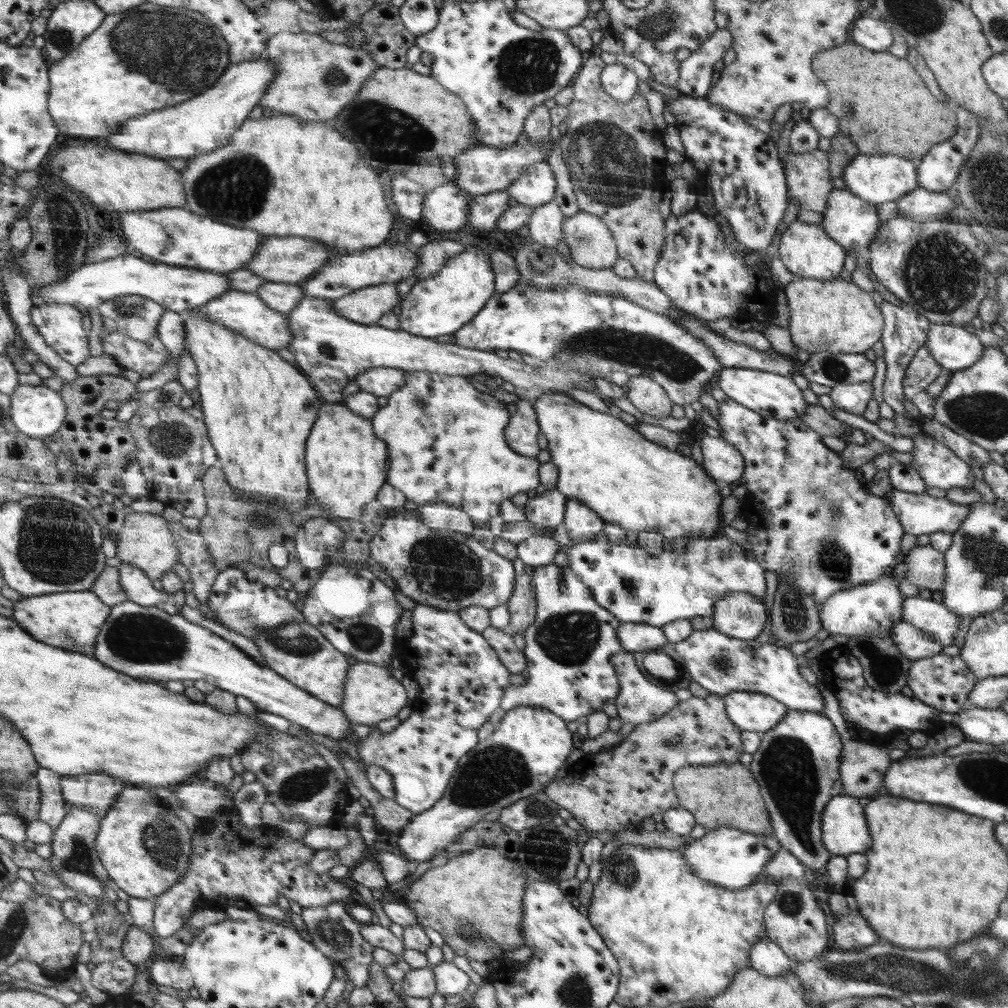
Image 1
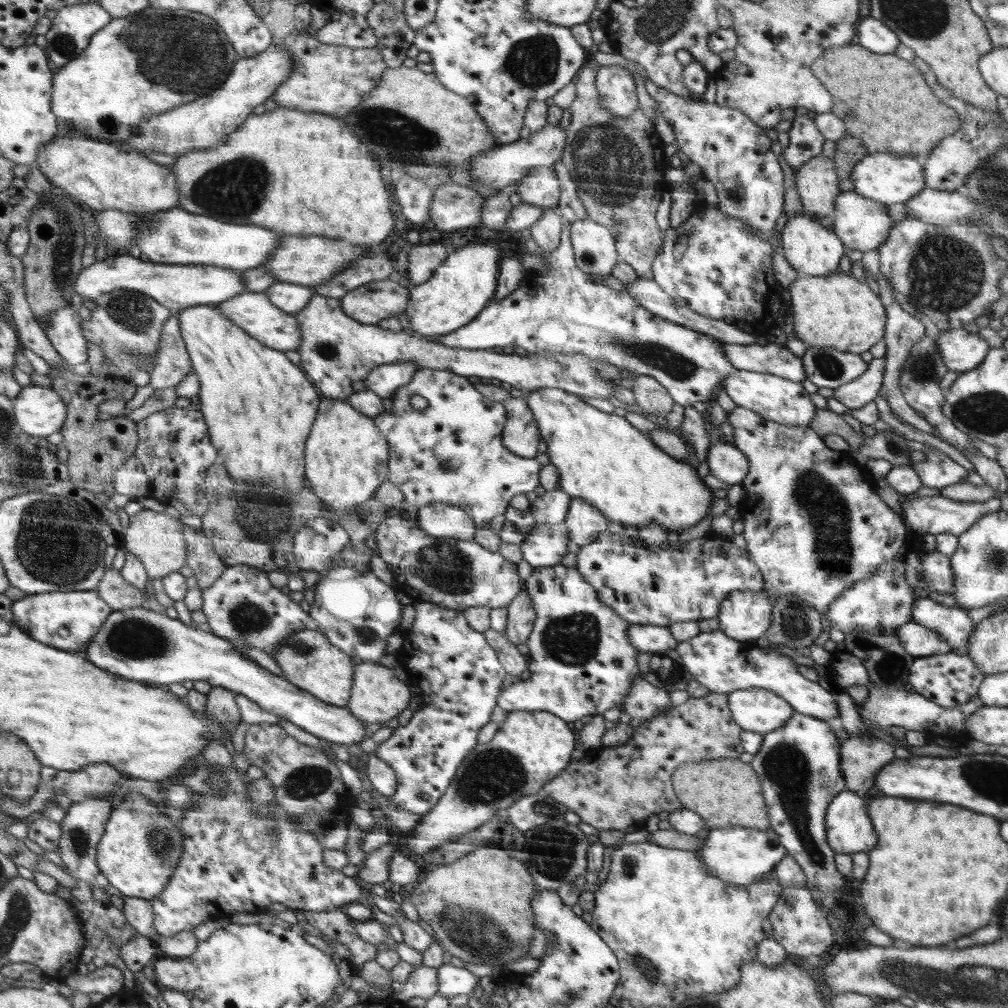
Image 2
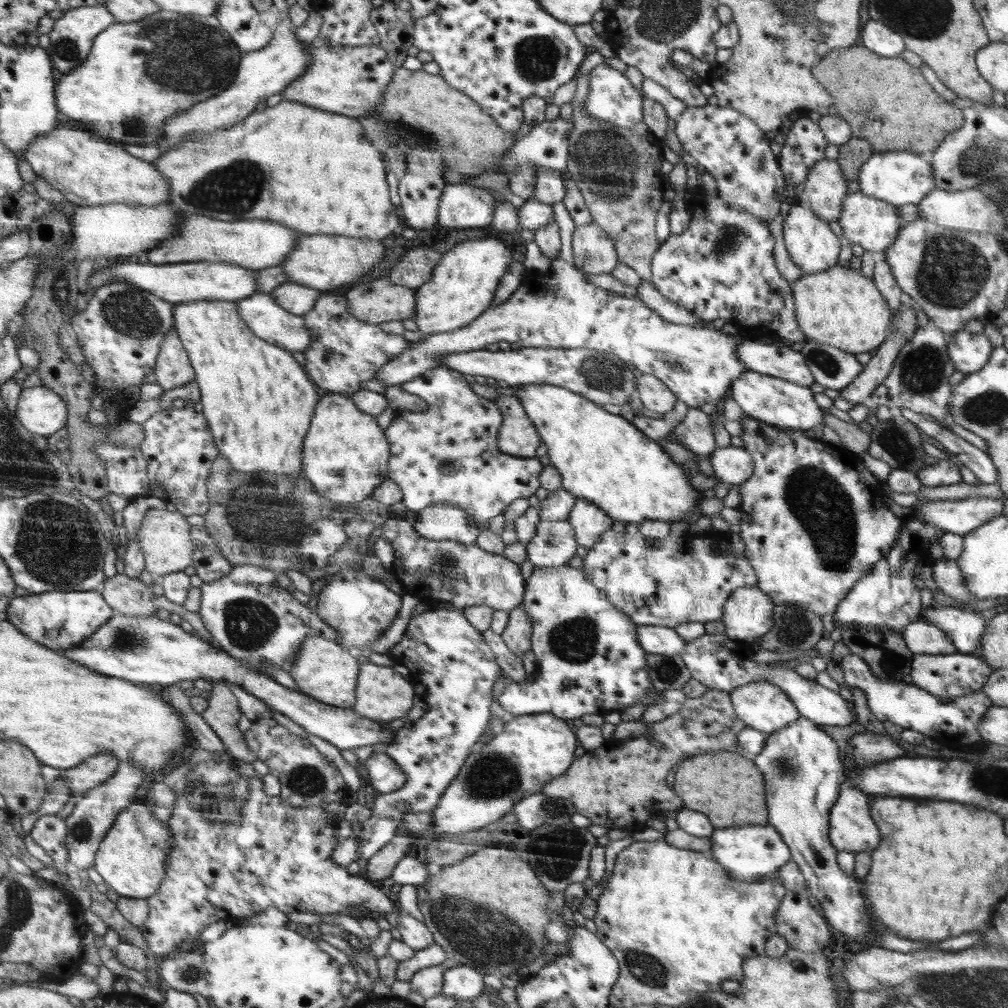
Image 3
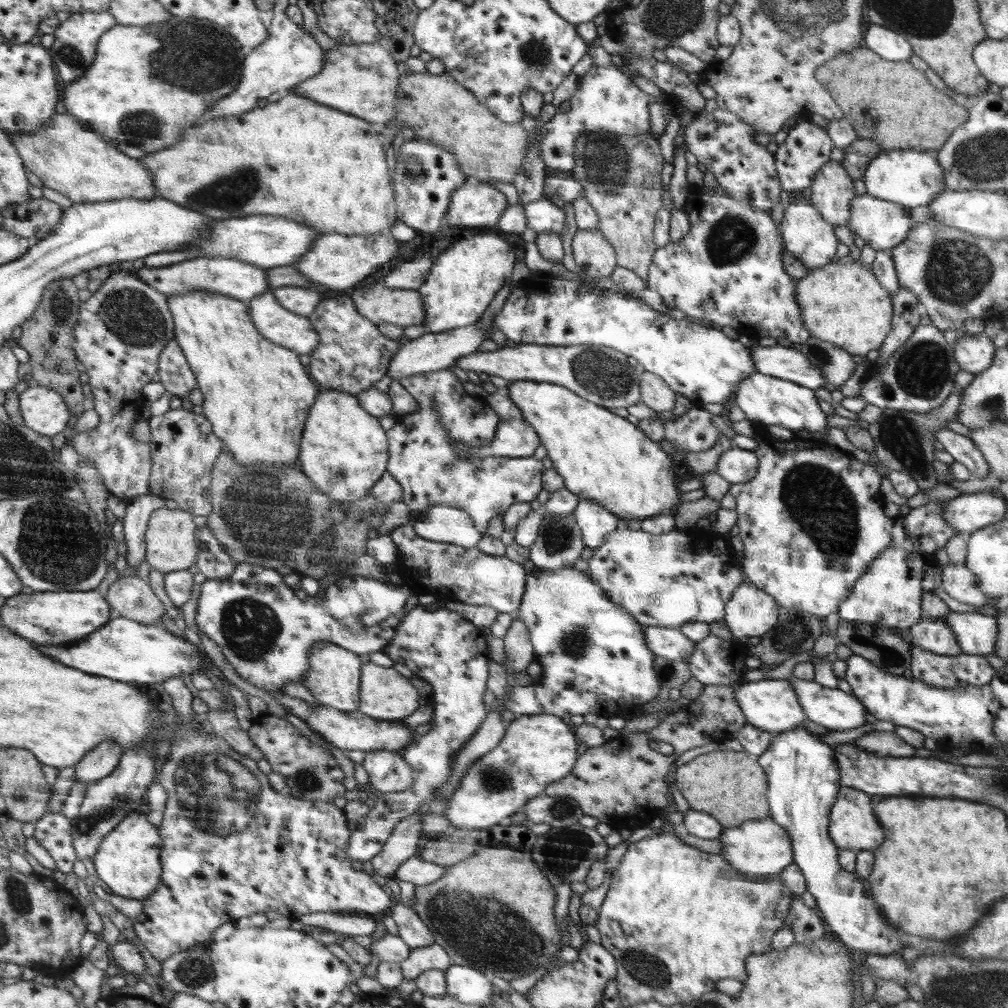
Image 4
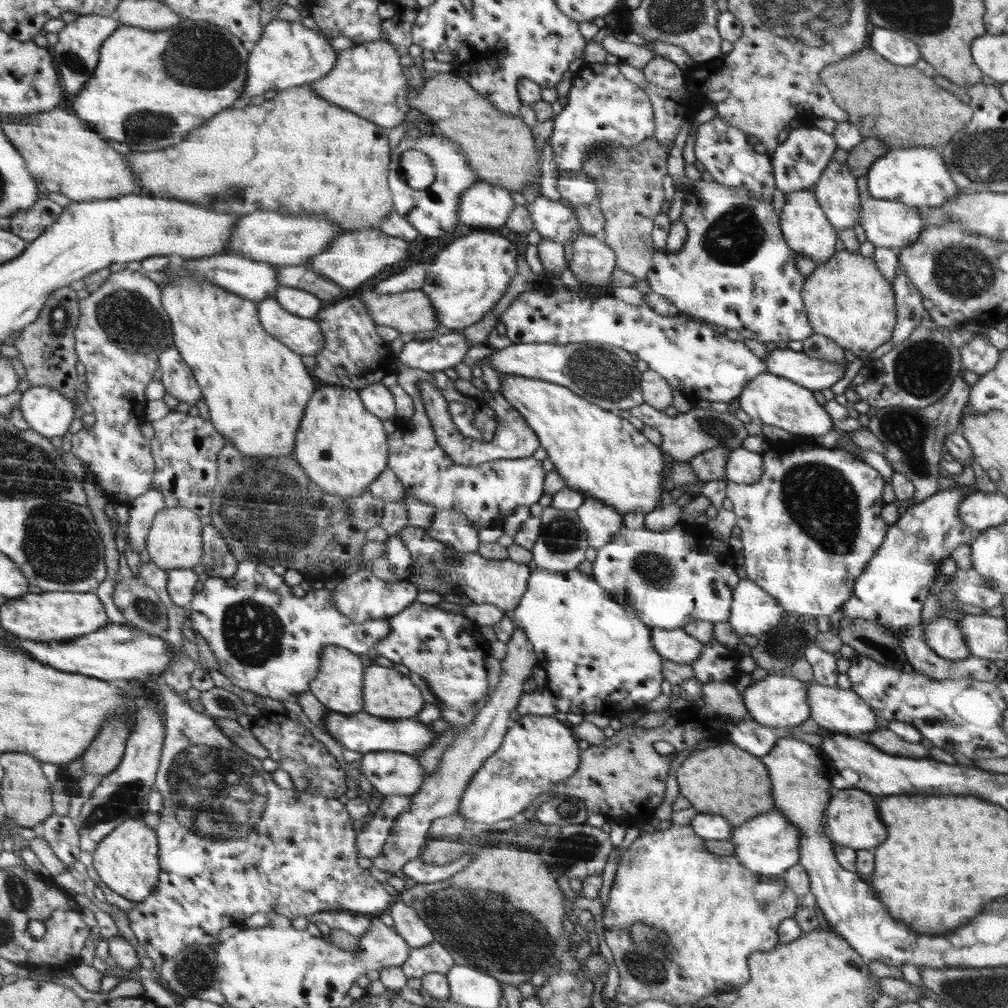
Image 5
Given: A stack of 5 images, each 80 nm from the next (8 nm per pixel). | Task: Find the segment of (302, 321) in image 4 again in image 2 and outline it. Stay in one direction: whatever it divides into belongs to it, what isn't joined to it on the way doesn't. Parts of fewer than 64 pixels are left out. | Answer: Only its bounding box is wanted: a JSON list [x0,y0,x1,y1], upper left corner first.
[216,291,302,351]

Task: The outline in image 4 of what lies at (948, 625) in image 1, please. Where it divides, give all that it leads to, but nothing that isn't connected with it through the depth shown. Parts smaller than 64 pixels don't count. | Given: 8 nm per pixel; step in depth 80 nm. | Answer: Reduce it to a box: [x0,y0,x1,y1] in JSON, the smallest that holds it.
[943,611,998,654]

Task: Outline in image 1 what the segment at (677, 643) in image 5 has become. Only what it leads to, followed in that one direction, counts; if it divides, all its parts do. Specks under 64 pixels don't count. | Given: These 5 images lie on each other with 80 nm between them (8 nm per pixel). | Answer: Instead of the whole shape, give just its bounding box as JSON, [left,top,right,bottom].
[618,623,667,652]

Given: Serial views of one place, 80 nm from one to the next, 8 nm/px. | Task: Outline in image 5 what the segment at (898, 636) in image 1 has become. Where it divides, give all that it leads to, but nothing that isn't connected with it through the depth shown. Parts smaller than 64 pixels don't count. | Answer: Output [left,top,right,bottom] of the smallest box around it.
[923,617,972,660]

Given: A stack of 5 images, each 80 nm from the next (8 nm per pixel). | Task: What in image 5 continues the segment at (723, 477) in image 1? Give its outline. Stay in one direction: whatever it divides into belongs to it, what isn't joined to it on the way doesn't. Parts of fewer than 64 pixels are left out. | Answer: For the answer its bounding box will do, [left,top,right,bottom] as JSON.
[726,448,764,484]

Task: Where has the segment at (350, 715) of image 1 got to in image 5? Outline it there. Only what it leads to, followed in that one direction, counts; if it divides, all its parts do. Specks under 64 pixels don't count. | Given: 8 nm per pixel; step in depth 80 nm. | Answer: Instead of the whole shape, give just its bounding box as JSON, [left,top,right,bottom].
[363,662,422,719]

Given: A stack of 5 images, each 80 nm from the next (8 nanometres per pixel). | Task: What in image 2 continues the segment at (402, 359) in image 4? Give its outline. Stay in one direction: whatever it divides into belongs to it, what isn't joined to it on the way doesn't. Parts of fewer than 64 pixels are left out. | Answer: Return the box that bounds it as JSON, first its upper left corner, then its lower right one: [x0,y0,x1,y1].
[363,223,737,407]

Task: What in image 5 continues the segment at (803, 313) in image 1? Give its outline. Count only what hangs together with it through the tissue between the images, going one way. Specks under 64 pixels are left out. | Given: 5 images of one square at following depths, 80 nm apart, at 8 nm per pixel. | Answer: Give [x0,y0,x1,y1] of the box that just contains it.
[801,249,898,355]

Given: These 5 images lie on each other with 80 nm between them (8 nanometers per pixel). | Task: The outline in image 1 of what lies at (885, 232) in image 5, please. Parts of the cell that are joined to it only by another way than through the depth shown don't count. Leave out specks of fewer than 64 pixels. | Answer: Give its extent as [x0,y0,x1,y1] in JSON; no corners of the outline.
[820,189,881,250]

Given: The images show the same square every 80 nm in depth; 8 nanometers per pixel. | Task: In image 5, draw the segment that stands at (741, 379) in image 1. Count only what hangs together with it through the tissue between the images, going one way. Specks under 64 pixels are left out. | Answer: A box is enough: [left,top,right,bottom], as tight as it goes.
[738,372,833,441]

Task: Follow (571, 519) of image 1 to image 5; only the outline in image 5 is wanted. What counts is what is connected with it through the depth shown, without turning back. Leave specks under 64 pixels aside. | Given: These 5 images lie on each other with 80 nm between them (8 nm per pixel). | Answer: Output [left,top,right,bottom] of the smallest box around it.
[577,499,622,550]

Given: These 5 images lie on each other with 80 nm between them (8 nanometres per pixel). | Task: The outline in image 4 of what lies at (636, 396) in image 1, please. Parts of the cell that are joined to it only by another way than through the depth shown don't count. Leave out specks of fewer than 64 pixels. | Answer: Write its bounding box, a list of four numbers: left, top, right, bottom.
[639,370,675,412]

